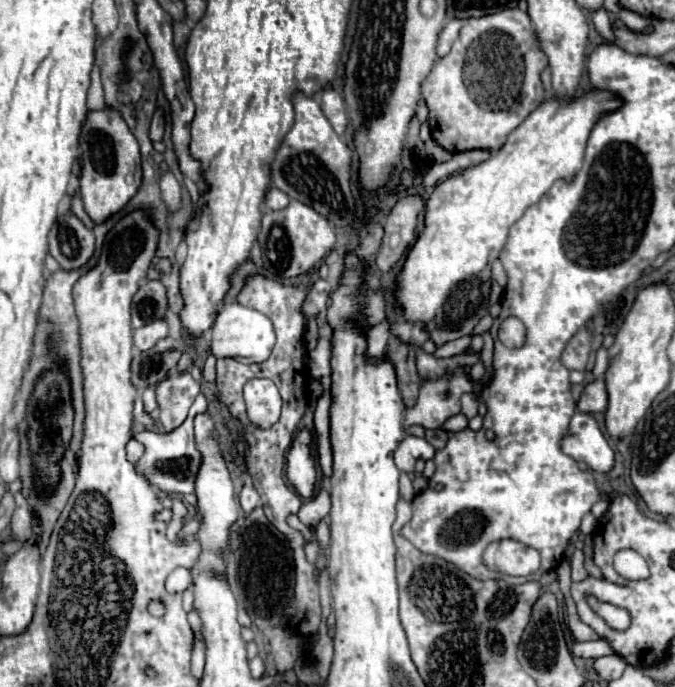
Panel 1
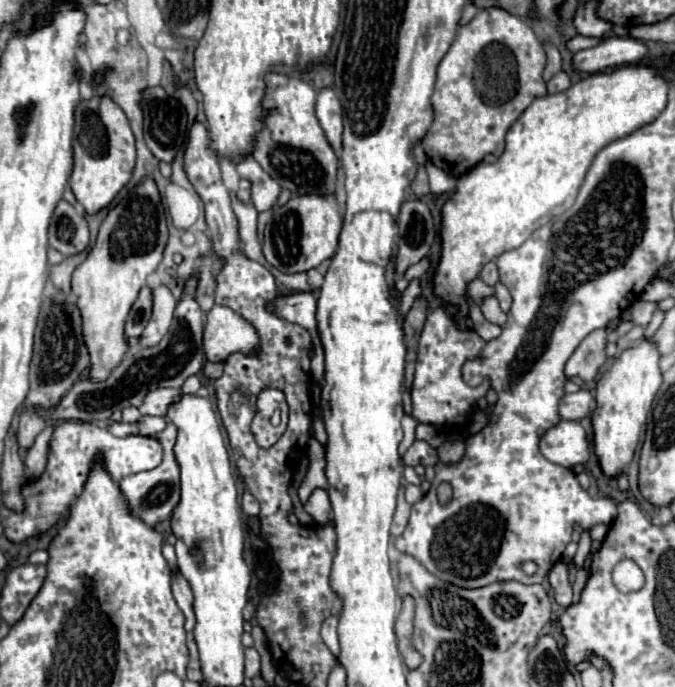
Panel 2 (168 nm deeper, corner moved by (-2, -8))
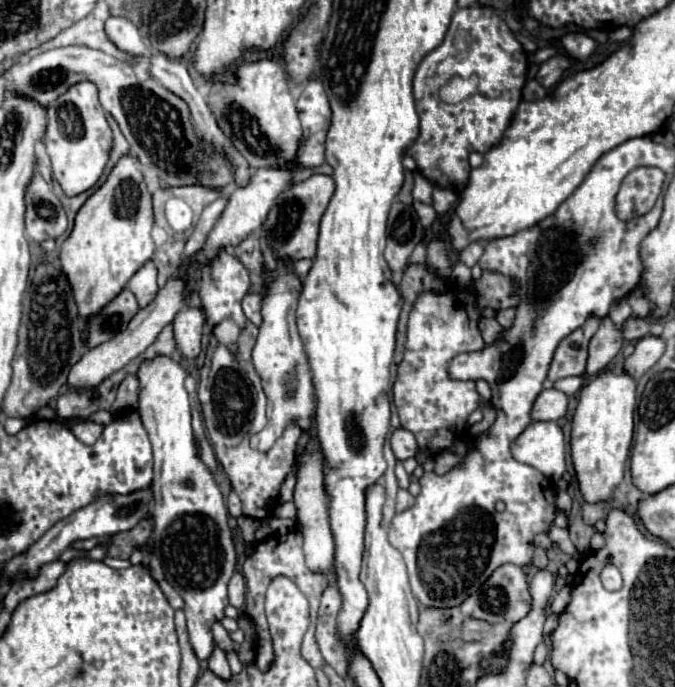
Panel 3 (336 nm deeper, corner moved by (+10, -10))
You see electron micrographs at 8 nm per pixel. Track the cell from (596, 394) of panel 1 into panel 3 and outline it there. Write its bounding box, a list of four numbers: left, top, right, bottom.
[530,390,568,420]

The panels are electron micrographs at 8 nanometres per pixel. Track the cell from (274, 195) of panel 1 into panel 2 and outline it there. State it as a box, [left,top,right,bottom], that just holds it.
[236,156,280,212]

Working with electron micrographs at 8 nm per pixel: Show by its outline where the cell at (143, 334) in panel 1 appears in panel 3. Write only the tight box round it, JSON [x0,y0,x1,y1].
[128,260,158,308]

